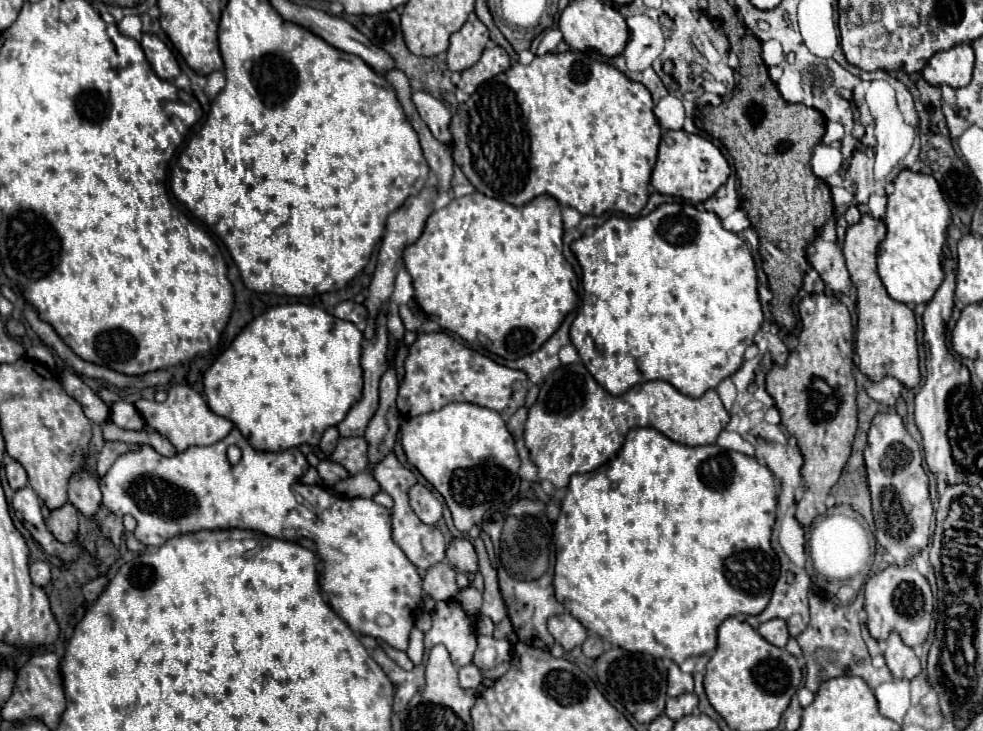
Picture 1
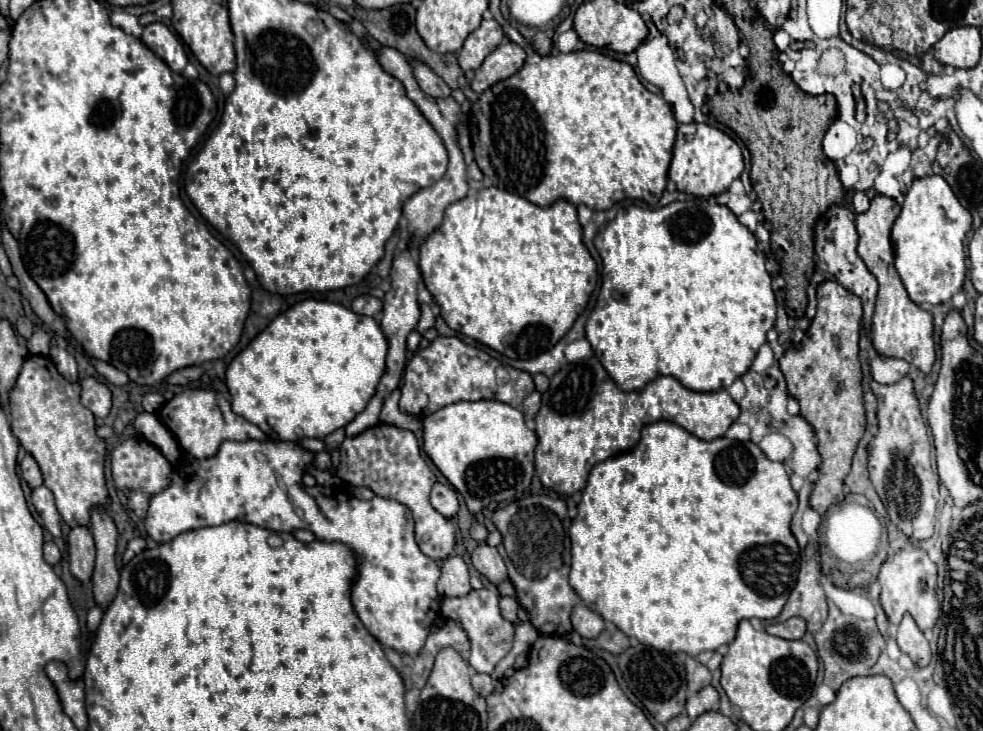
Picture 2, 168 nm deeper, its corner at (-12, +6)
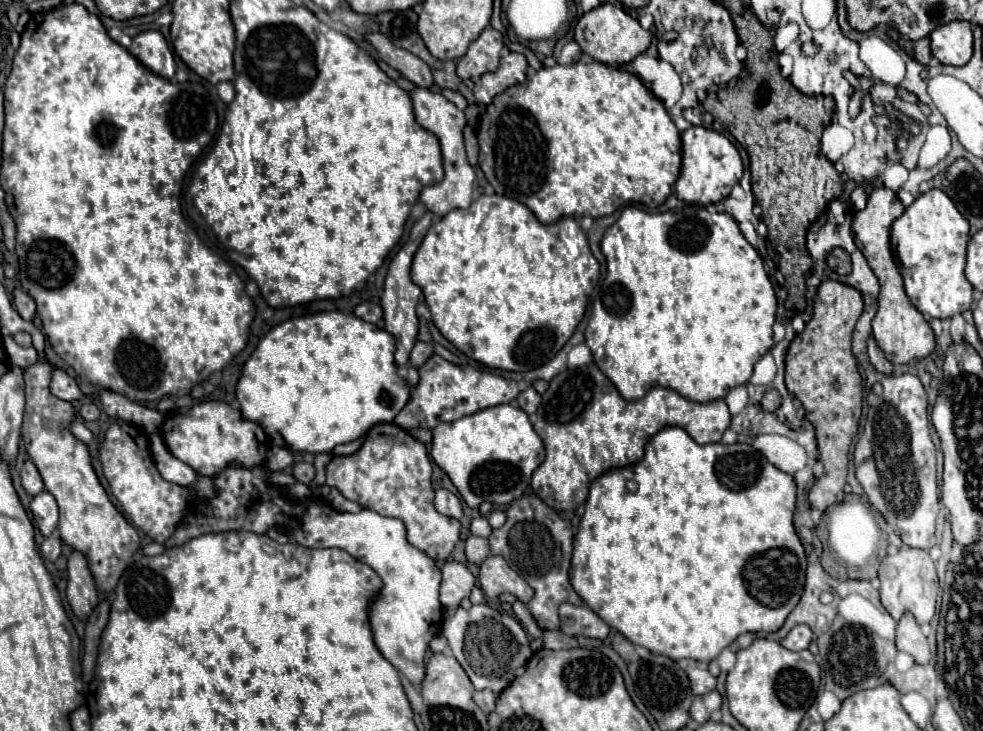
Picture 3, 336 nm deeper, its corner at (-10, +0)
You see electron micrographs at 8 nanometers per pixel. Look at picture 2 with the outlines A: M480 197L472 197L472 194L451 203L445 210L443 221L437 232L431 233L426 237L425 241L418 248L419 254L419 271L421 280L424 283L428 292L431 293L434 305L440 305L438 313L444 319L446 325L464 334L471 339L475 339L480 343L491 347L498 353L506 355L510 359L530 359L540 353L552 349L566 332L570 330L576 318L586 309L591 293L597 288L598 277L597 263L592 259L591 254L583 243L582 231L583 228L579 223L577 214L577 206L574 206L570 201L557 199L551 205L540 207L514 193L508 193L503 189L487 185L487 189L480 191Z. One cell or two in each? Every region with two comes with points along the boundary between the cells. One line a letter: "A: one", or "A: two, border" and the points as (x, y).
A: one

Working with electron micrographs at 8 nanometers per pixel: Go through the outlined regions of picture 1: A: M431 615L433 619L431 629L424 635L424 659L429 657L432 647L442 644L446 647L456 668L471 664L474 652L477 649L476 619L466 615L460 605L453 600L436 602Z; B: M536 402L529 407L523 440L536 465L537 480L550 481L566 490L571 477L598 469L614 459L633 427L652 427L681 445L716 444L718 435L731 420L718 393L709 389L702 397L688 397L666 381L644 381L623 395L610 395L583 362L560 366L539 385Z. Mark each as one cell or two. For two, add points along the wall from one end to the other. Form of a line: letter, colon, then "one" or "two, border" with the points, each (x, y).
A: one
B: one

